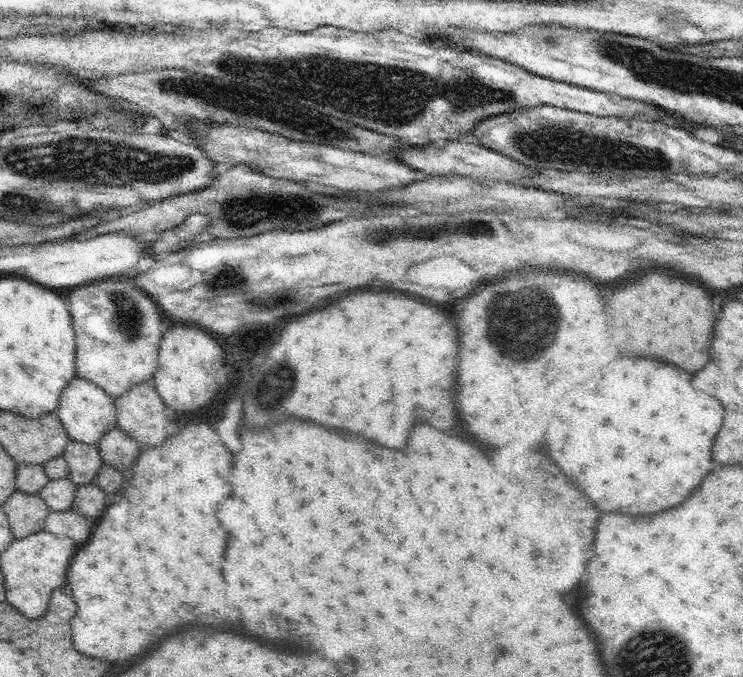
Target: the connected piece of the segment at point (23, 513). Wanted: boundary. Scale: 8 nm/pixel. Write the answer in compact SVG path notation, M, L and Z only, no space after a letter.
M14 490L2 507L12 536L18 540L44 530L46 516L52 511L39 494L28 494L22 490Z

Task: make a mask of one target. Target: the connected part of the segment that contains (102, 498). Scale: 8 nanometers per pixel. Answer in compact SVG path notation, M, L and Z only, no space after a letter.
M93 481L92 484L82 484L76 488L76 496L74 496L71 508L80 512L82 516L97 521L106 512L108 504L112 504L112 500Z

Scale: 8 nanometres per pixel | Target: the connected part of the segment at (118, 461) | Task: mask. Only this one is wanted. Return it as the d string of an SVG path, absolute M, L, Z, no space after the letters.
M114 426L110 432L102 436L98 442L103 462L118 468L123 474L130 472L130 466L136 462L140 454L140 443L130 438L120 427Z

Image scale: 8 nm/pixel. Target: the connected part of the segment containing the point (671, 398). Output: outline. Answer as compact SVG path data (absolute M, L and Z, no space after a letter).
M620 358L618 376L614 376L614 372L610 372L610 368L606 368L606 372L602 372L602 376L598 376L598 380L590 380L590 384L582 384L582 386L574 388L574 392L570 392L570 396L566 396L566 400L562 400L562 408L558 408L558 420L554 420L552 426L544 438L546 446L550 448L550 458L566 474L570 474L574 484L582 490L582 494L586 494L586 498L594 504L594 508L598 508L602 512L620 512L620 514L632 514L632 516L646 516L646 514L654 516L658 512L664 512L664 510L670 510L670 508L682 504L682 500L686 500L694 490L698 490L702 480L712 472L712 444L722 426L722 406L718 404L716 398L700 396L698 392L694 392L694 388L690 386L690 376L686 372L678 370L676 366L670 366L670 364L664 364L658 360L648 360L648 358Z

